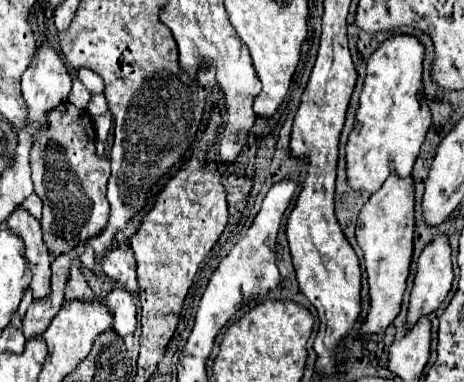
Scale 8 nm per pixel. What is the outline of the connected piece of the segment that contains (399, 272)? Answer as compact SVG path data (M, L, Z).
M391 173L381 189L375 191L363 205L355 227L355 237L359 247L363 249L371 295L371 309L365 325L361 327L361 333L377 333L389 327L399 315L401 301L407 289L415 237L415 179L401 179L397 177L397 173Z

